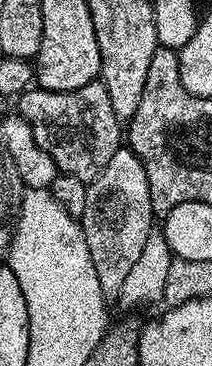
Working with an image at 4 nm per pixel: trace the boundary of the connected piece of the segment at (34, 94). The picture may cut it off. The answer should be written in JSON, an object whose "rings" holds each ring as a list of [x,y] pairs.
{"rings":[[[96,81],[81,85],[81,89],[51,93],[46,96],[47,104],[40,111],[38,94],[38,90],[32,89],[26,95],[18,96],[18,114],[31,121],[39,115],[40,121],[55,134],[59,144],[53,147],[53,158],[60,172],[68,171],[83,185],[93,182],[121,145],[121,121],[115,116],[113,101],[109,101],[109,89],[105,89],[101,81]]]}

